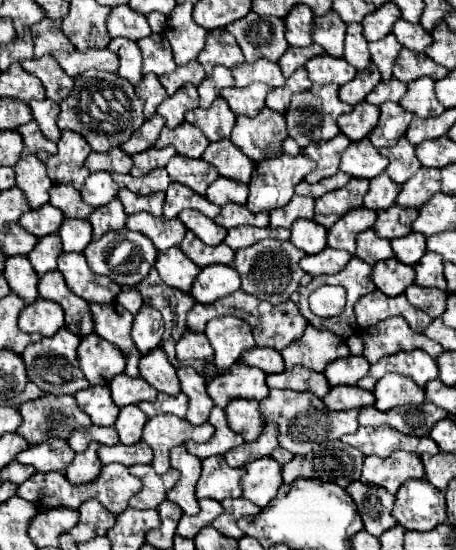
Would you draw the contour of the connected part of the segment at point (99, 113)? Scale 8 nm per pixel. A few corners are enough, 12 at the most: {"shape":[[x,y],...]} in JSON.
{"shape":[[87,70],[61,102],[57,126],[95,152],[145,122],[119,74]]}

